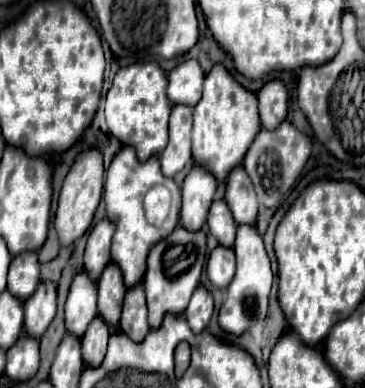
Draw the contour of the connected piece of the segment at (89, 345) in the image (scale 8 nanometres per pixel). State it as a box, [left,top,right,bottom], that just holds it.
[81,316,111,368]

